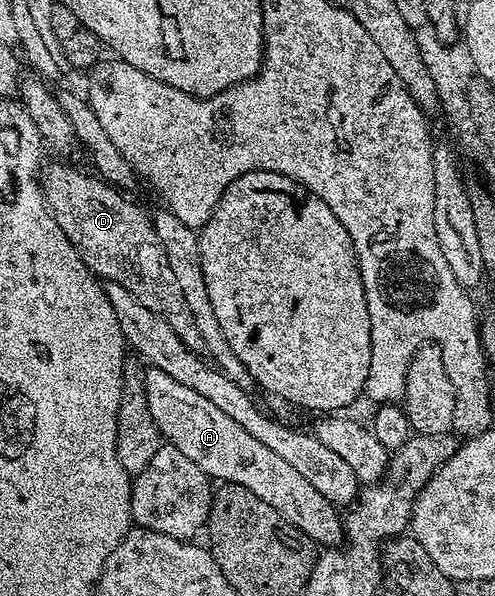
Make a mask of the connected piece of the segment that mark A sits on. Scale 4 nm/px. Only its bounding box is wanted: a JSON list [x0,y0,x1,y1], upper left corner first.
[143,367,344,548]

